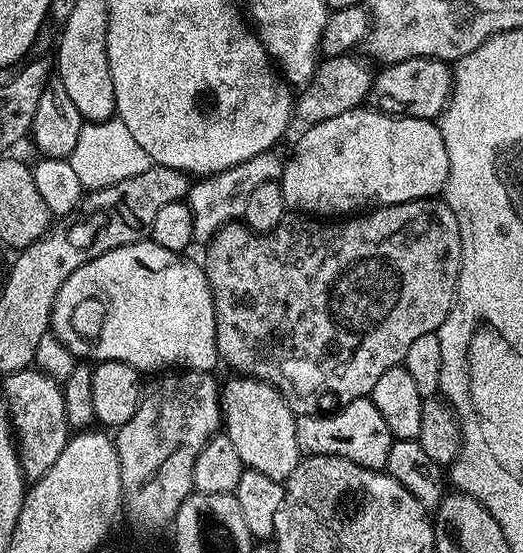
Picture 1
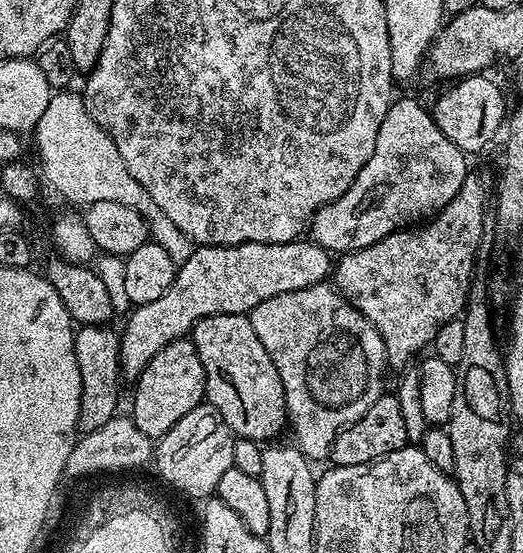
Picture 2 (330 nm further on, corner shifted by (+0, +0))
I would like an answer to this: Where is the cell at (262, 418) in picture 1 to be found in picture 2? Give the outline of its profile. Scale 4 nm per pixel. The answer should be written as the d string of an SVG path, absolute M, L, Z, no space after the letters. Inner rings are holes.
M222 313L220 316L207 316L199 320L190 333L192 345L196 347L198 358L204 367L204 395L207 403L222 414L226 426L242 440L272 442L277 439L280 431L285 431L288 418L288 407L284 401L282 378L278 378L278 370L266 354L266 346L254 334L254 326L247 315L231 316Z

